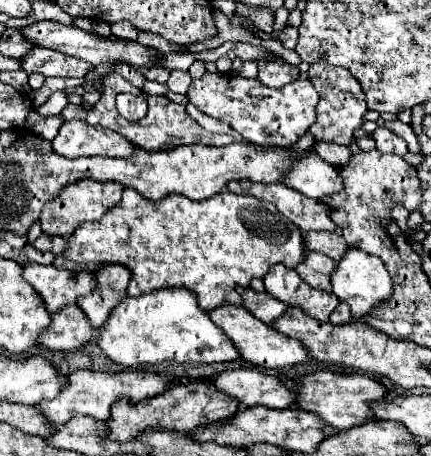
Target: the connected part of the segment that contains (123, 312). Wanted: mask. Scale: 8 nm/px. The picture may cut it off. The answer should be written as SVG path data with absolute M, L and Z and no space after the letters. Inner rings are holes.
M177 287L123 299L101 327L99 347L109 359L129 369L141 369L163 361L199 365L241 359L233 341L209 319L209 313L199 307L197 295Z

